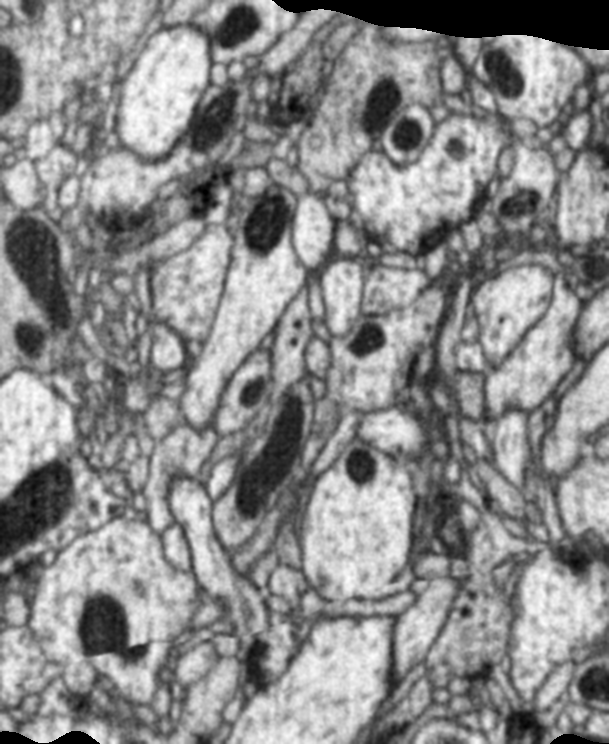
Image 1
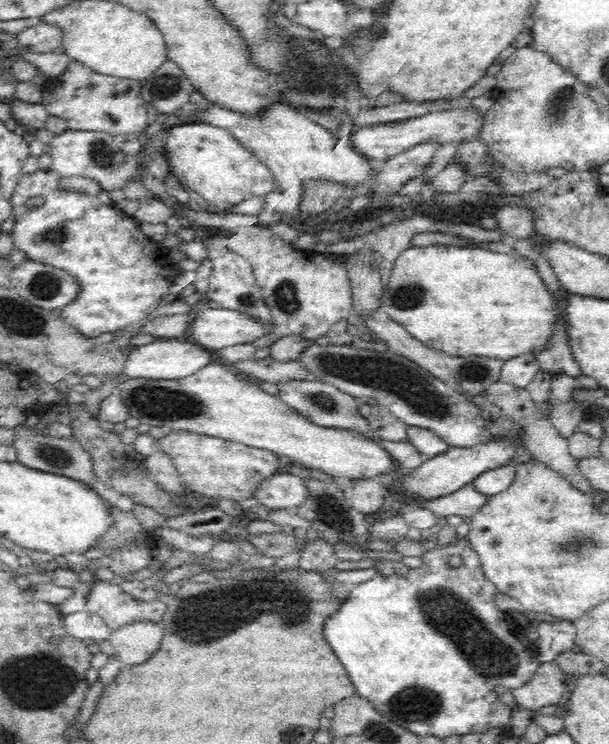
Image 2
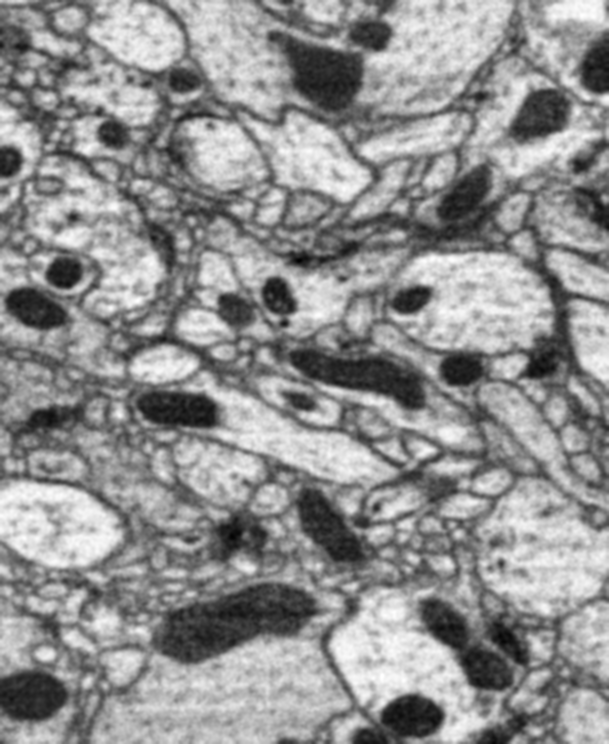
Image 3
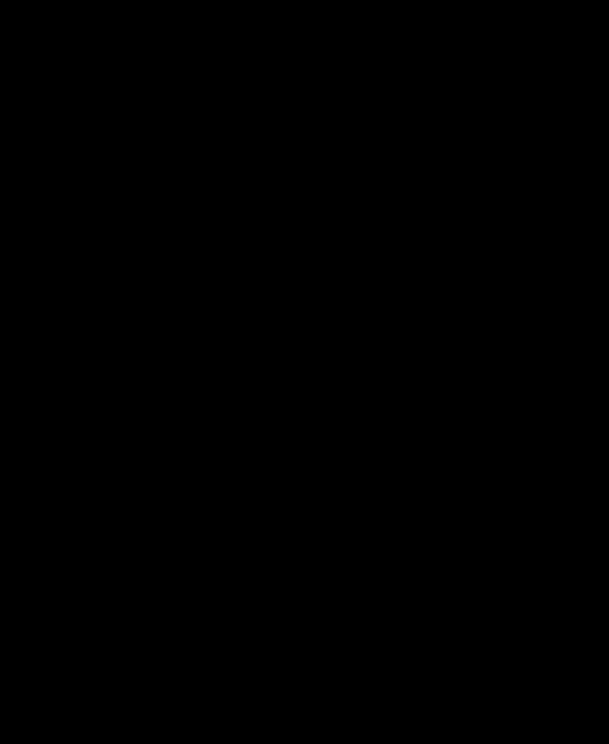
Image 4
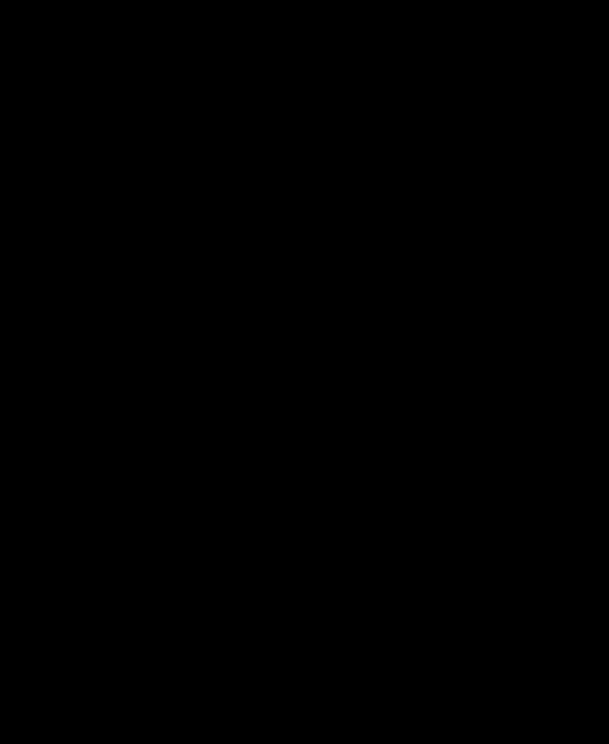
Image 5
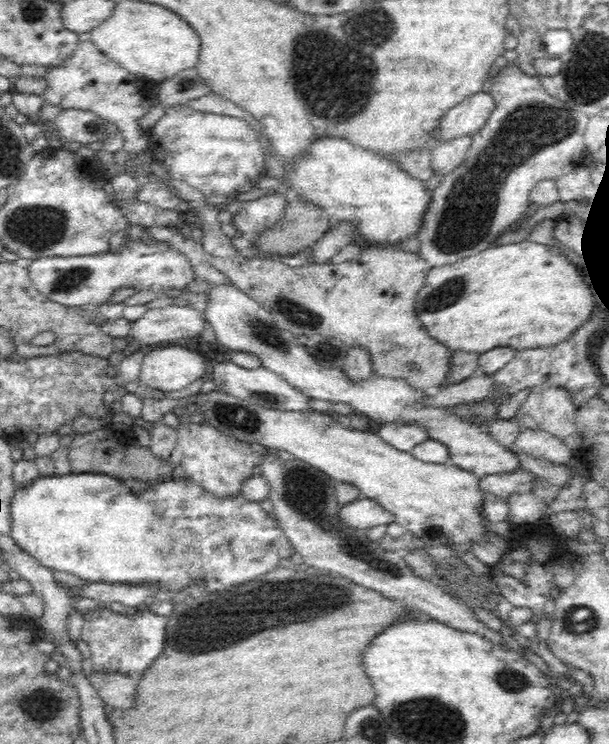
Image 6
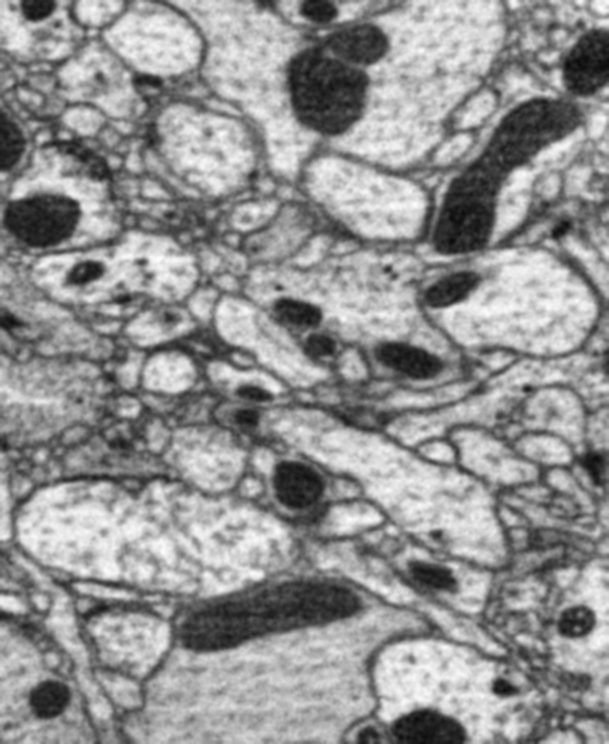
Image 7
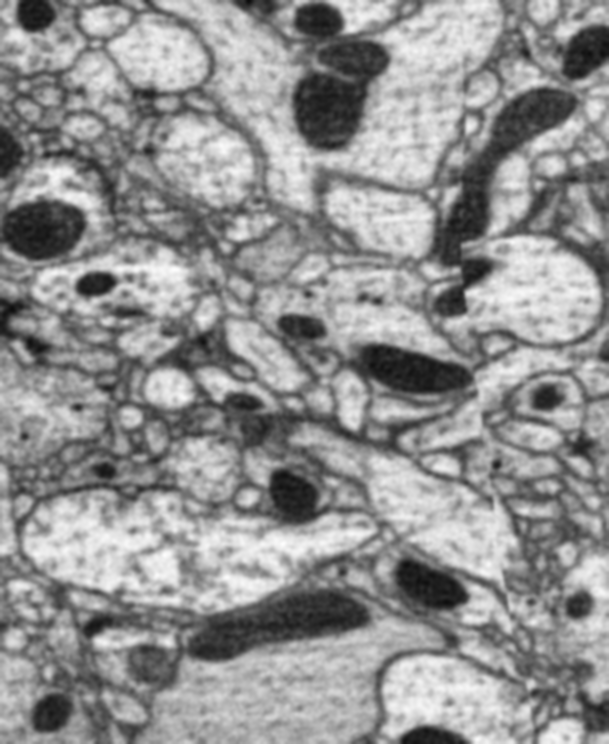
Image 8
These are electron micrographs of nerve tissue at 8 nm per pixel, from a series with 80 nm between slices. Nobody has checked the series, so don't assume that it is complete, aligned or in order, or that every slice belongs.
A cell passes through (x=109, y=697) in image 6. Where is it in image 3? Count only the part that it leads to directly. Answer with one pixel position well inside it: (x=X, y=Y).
(x=122, y=667)

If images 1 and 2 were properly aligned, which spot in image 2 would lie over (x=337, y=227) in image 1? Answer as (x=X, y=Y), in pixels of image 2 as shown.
(x=163, y=335)

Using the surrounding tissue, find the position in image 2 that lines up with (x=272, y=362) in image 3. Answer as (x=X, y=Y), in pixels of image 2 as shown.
(x=283, y=360)

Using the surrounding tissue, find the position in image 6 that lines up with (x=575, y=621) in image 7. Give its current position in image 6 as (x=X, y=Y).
(x=579, y=615)

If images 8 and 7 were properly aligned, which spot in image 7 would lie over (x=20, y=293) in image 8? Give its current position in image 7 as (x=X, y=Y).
(x=19, y=281)

